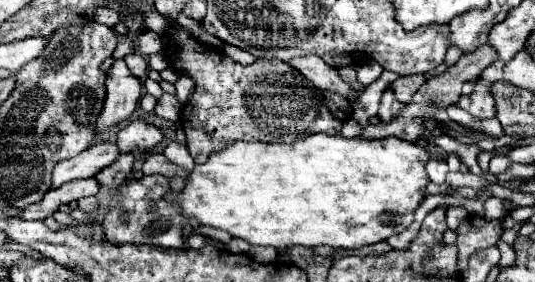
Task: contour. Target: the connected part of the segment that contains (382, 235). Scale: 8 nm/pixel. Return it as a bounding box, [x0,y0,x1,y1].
[167,133,429,251]

